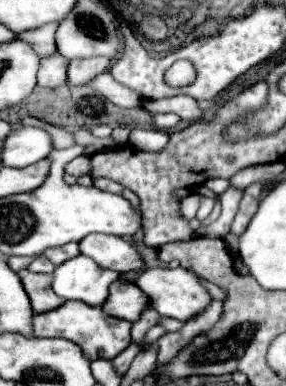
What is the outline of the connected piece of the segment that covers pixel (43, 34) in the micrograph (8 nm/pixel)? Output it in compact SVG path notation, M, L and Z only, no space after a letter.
M51 22L51 24L39 26L39 28L21 32L21 34L17 34L17 38L23 40L23 42L27 42L27 44L31 44L31 48L33 48L39 56L45 56L45 54L53 54L53 52L55 52L55 42L53 42L55 30L57 30L57 24Z

